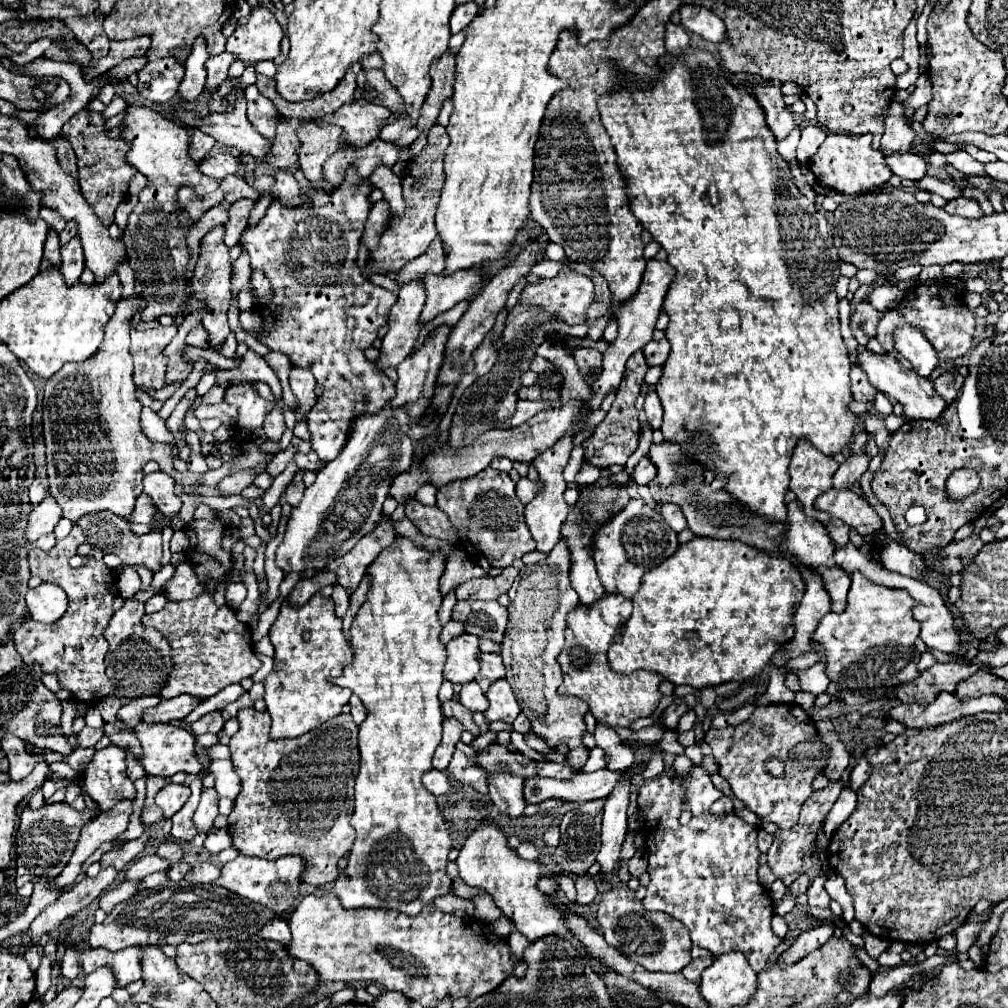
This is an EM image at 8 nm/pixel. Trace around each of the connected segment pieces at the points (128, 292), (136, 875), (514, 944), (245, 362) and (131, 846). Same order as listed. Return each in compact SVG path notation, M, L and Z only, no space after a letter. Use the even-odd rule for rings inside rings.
M124 261L124 263L118 267L118 277L120 277L122 289L124 289L122 297L134 297L134 295L136 295L136 291L134 291L134 271L132 271L132 267L128 265L128 261Z
M146 855L142 859L136 859L130 869L126 871L126 879L132 881L132 879L142 879L154 871L160 871L160 869L168 869L168 863L164 863L164 859L160 859L158 855Z
M512 925L512 933L508 937L508 943L510 943L510 949L514 951L514 955L522 957L522 951L530 945L528 939L524 939L524 935L520 935L520 931L516 931L516 927Z
M250 349L242 355L242 363L238 365L238 379L240 381L262 381L262 383L268 383L272 387L274 397L282 395L282 387L280 387L280 381L276 377L276 373L270 369L270 365L266 363L264 357L256 355Z
M146 825L146 827L144 827L144 835L142 835L140 839L128 841L128 843L124 843L122 847L114 847L112 851L104 853L104 855L100 857L100 865L102 865L102 867L114 867L116 871L126 869L126 865L128 865L132 859L136 859L136 855L140 855L140 853L144 851L144 847L146 847L146 843L148 843L148 839L150 839L150 831L152 831L152 827Z

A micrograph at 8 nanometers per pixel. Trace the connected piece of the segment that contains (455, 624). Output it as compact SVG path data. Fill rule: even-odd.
M450 619L450 621L444 625L442 633L440 633L440 641L442 641L442 643L448 643L450 639L454 639L456 635L462 635L462 633L464 633L464 625L462 625L460 621L456 621L456 619Z

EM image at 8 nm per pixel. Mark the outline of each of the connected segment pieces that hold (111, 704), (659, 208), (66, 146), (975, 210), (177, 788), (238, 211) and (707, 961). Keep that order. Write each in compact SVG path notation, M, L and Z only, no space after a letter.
M106 697L106 699L102 699L102 701L98 703L98 709L100 709L100 715L102 715L102 719L104 719L106 723L114 723L116 727L122 729L122 723L116 721L116 713L118 713L118 709L120 709L120 699L116 699L116 697Z
M688 47L684 55L680 53L664 53L658 59L658 67L662 75L642 91L630 91L626 85L598 99L598 109L602 117L602 125L608 131L612 145L618 155L618 171L626 181L626 195L630 201L632 213L638 217L642 227L650 231L656 243L668 253L668 263L676 269L676 277L664 297L662 311L670 317L666 327L666 339L672 345L670 357L664 363L664 373L656 383L656 393L664 407L664 423L662 435L672 443L680 443L682 453L698 459L706 469L718 469L718 475L726 475L726 489L748 509L764 515L768 519L786 521L786 503L784 493L788 491L788 463L794 445L800 439L808 439L820 449L824 455L832 457L842 451L846 443L850 443L854 435L856 417L848 411L848 403L852 401L850 393L850 359L848 349L840 335L838 321L838 297L836 297L836 281L840 277L840 259L838 251L832 243L832 235L828 229L826 217L816 209L812 201L808 201L790 173L790 165L776 151L776 139L772 131L768 131L764 109L746 89L740 89L728 81L728 75L722 69L722 63L708 49Z
M54 139L54 141L48 141L56 147L56 155L58 155L58 163L62 167L62 171L68 171L68 175L76 177L78 175L78 165L76 165L76 155L70 147L70 143L66 139Z
M956 199L956 201L950 201L946 207L944 207L948 213L954 213L954 215L960 215L960 217L982 217L982 209L976 201L972 199Z
M168 783L164 789L158 791L156 805L160 805L164 809L164 817L170 819L176 811L182 809L182 805L188 801L188 797L190 797L190 789L186 785Z
M250 201L234 203L228 209L228 221L224 225L224 245L226 247L234 247L240 241L240 235L246 227L246 221L248 221L248 215L252 209L254 209L254 205Z
M708 955L708 957L698 957L698 959L692 959L692 961L688 963L688 967L684 967L682 975L684 975L686 979L692 979L694 983L698 983L698 981L700 981L700 975L702 975L702 971L704 971L706 967L710 967L710 965L712 965L712 961L714 961L714 957L712 957L712 955Z

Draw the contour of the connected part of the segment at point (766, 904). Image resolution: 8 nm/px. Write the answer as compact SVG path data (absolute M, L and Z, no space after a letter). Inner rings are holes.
M694 767L686 779L660 775L658 779L646 781L638 791L638 805L646 813L644 835L646 835L646 853L648 853L648 893L644 897L644 907L648 911L664 911L674 919L682 921L692 937L694 945L708 949L714 955L740 951L746 955L750 967L760 973L768 961L768 955L782 943L770 929L770 919L774 915L772 899L768 891L760 885L756 869L760 851L756 847L758 827L748 825L734 813L712 815L710 805L722 797L722 791L716 789L710 781L710 775L702 767ZM682 803L688 803L692 819L686 825L680 825Z

